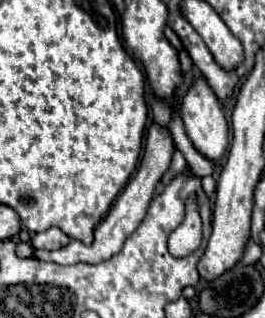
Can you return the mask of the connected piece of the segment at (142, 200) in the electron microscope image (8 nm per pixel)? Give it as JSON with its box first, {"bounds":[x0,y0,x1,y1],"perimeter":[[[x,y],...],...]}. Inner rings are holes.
{"bounds":[35,126,173,266],"perimeter":[[[151,126],[149,128],[149,136],[147,136],[147,146],[145,146],[145,154],[141,160],[141,166],[137,170],[137,174],[129,180],[129,184],[125,186],[125,190],[121,192],[121,196],[117,198],[117,202],[113,204],[113,208],[109,210],[109,214],[105,216],[105,220],[101,220],[101,224],[95,228],[93,232],[93,244],[87,246],[81,240],[73,240],[69,246],[65,246],[63,250],[35,250],[35,258],[43,260],[43,262],[55,262],[61,266],[71,266],[77,262],[85,262],[85,264],[99,264],[103,260],[109,260],[113,254],[117,254],[125,240],[135,232],[135,228],[139,226],[139,222],[145,218],[147,206],[153,198],[153,192],[161,180],[161,176],[165,174],[165,170],[171,164],[171,156],[173,156],[173,140],[169,130],[159,128],[159,126]]]}

